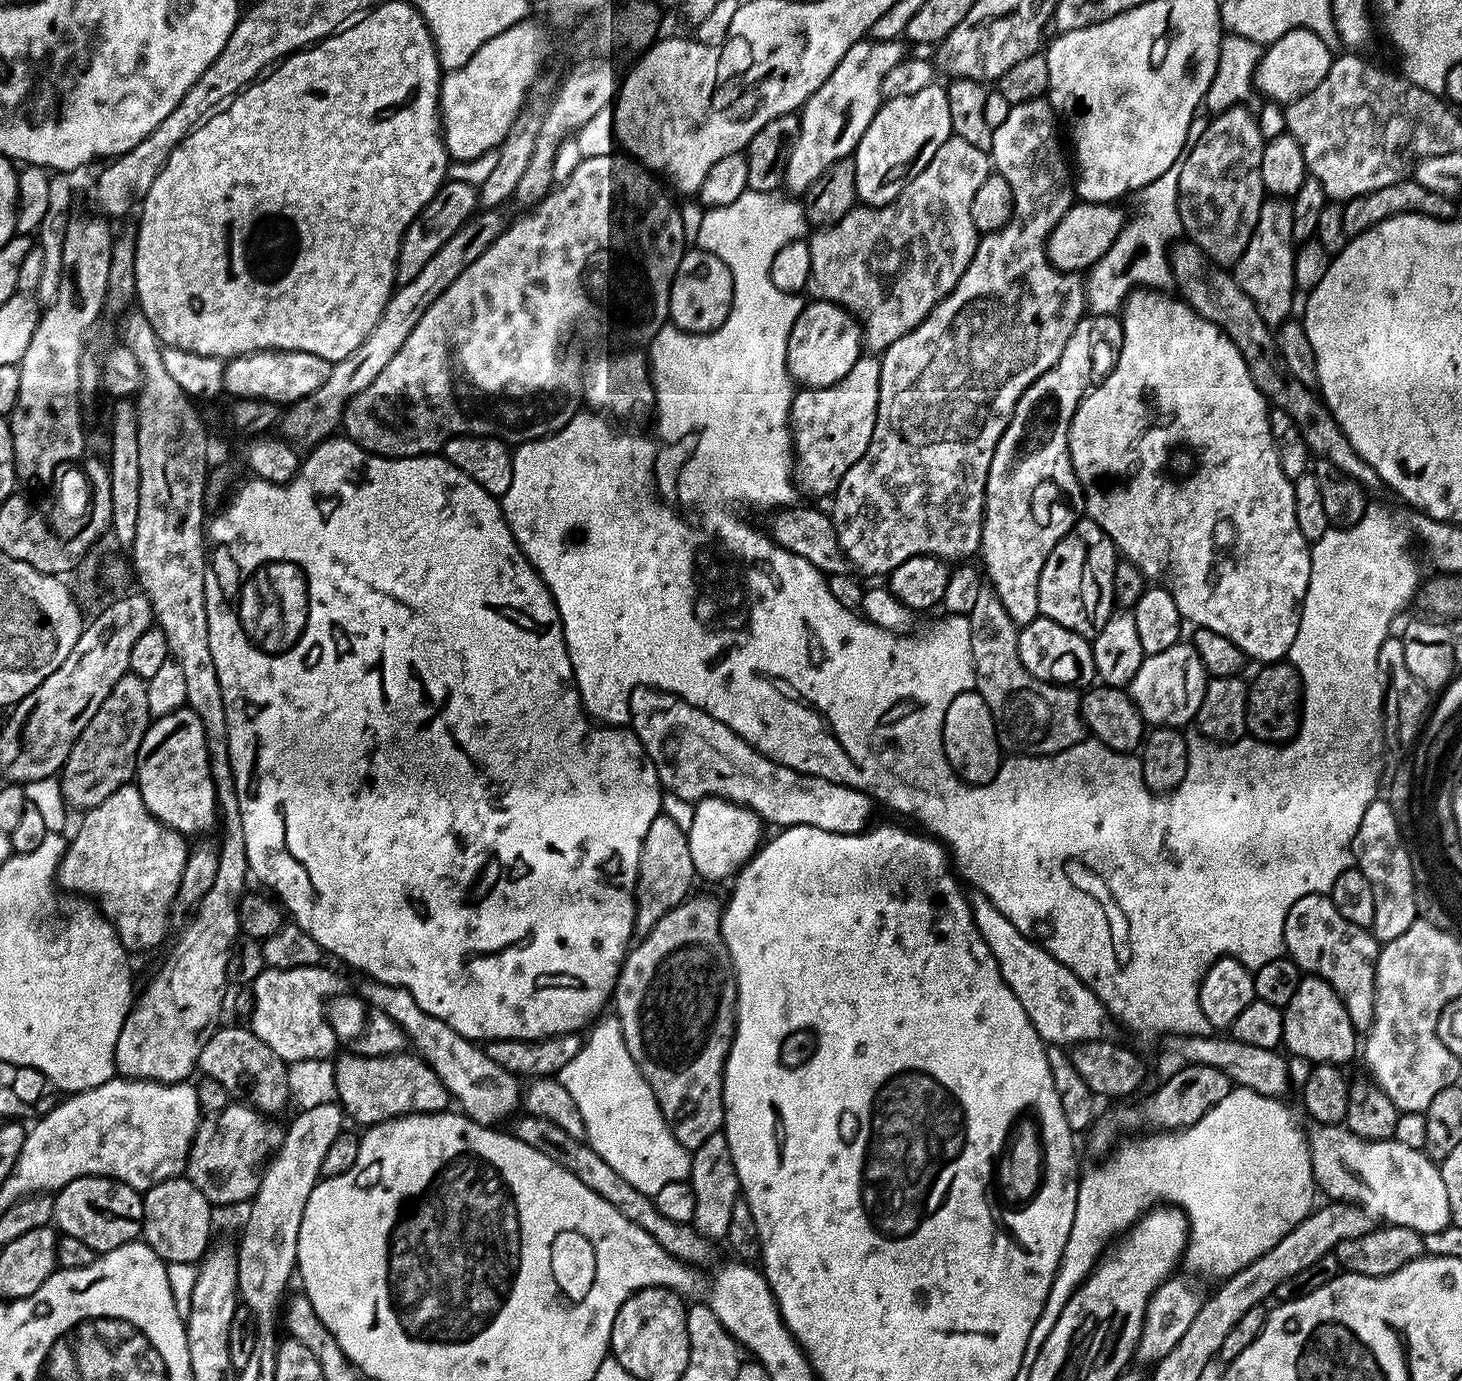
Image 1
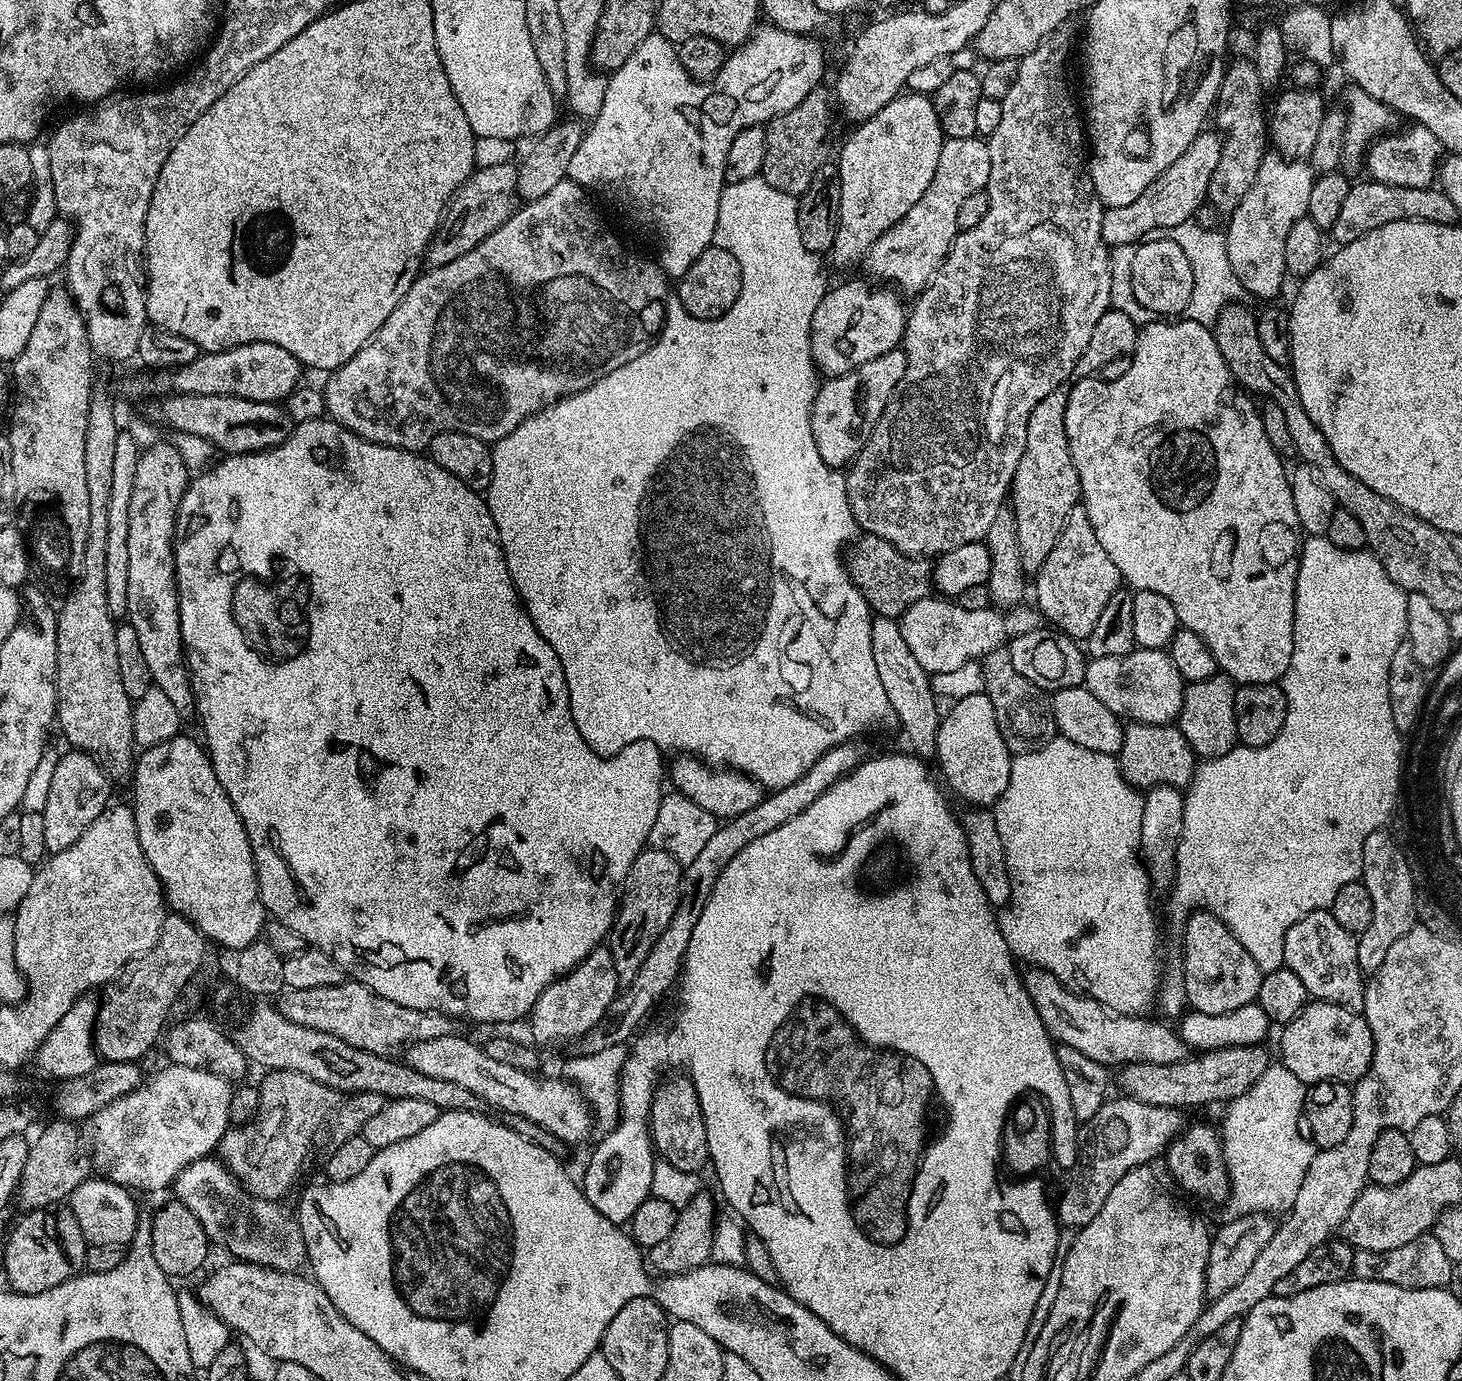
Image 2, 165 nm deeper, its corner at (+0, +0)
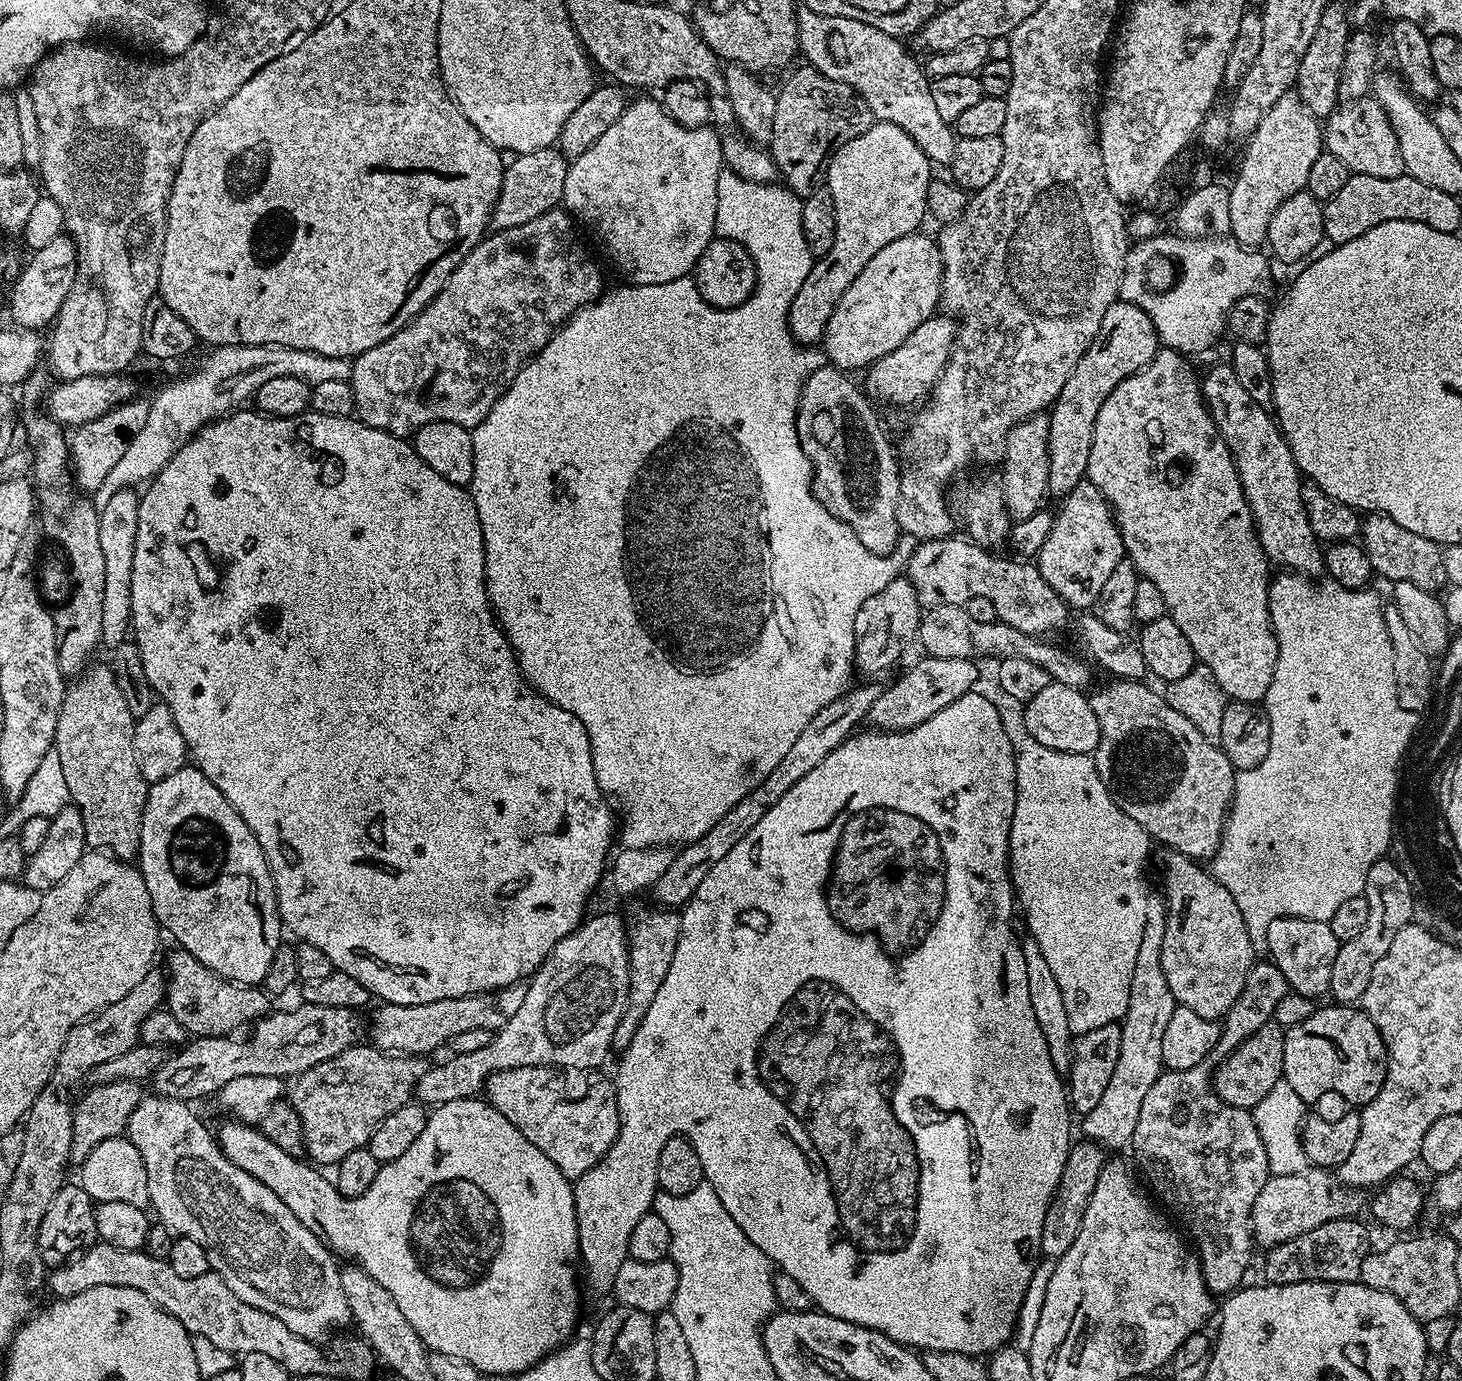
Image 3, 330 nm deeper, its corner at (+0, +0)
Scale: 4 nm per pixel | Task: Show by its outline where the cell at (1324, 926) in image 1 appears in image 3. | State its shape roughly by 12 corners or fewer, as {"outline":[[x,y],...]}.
{"outline":[[1278,918],[1267,955],[1289,989],[1320,998],[1342,941],[1328,921]]}

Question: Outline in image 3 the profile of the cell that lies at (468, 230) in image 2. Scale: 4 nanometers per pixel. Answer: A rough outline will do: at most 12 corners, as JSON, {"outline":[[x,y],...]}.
{"outline":[[559,147],[521,152],[505,167],[490,224],[522,226],[564,199]]}

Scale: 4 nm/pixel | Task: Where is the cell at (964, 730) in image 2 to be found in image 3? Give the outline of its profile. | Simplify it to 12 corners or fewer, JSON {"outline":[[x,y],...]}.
{"outline":[[973,690],[702,878],[572,1189],[1005,1347],[1072,1137]]}

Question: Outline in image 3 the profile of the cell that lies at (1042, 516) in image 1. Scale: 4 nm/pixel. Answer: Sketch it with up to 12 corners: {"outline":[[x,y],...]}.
{"outline":[[1117,299],[1048,416],[1049,497],[1085,479],[1094,418],[1154,359],[1146,310]]}

